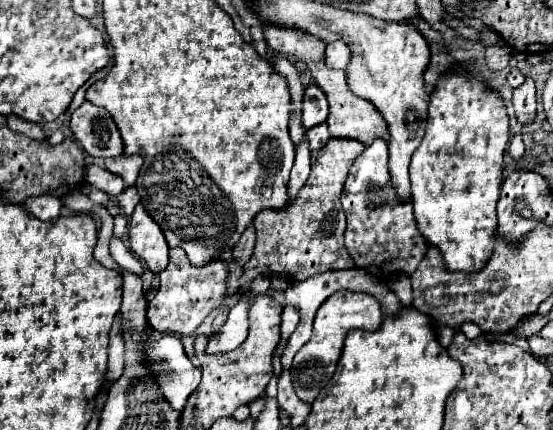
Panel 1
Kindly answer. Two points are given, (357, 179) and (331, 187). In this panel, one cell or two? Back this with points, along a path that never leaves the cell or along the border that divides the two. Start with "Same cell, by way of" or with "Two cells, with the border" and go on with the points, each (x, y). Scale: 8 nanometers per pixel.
Two cells, with the border (355, 263), (346, 247), (344, 247), (347, 221), (341, 206), (340, 197), (350, 172), (350, 167), (354, 164), (356, 157), (359, 157), (367, 146)

